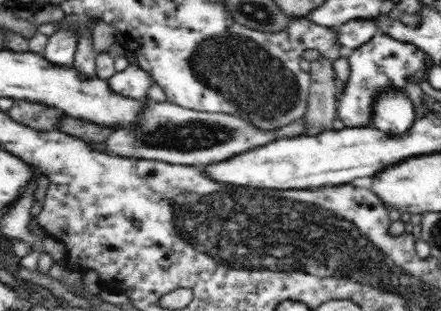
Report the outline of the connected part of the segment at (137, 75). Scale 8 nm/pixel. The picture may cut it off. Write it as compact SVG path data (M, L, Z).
M129 64L121 72L115 72L106 82L115 93L137 100L146 97L150 87L155 83L147 71L134 64Z

